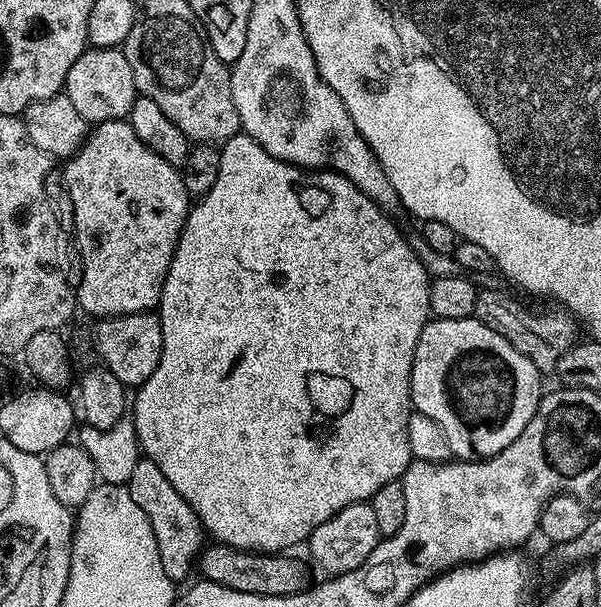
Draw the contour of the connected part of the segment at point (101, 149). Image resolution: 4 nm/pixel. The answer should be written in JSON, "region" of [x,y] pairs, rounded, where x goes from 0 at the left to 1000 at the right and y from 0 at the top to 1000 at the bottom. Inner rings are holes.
{"region":[[[216,198],[166,199],[146,217],[145,231],[110,267],[105,278],[105,305],[111,310],[111,325],[118,329],[118,357],[125,362],[125,397],[131,402],[131,423],[138,428],[138,458],[128,463],[128,502],[133,511],[153,516],[158,526],[200,522],[216,516],[243,516],[263,504],[271,484],[271,468],[281,453],[285,428],[291,418],[291,409],[298,399],[298,389],[304,371],[311,364],[314,349],[314,320],[304,300],[303,283],[293,273],[275,269],[261,249],[251,249],[228,229],[228,216],[221,216]]]}

